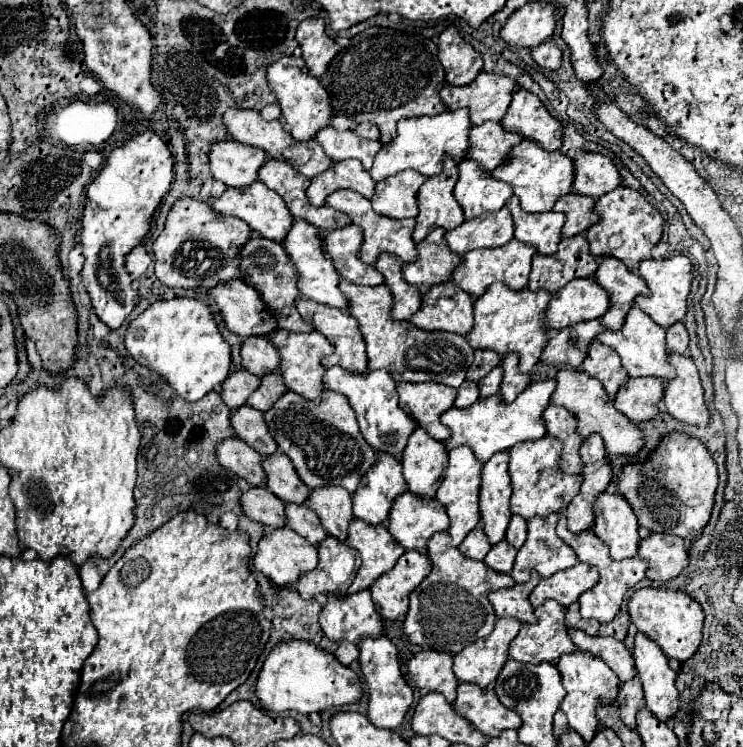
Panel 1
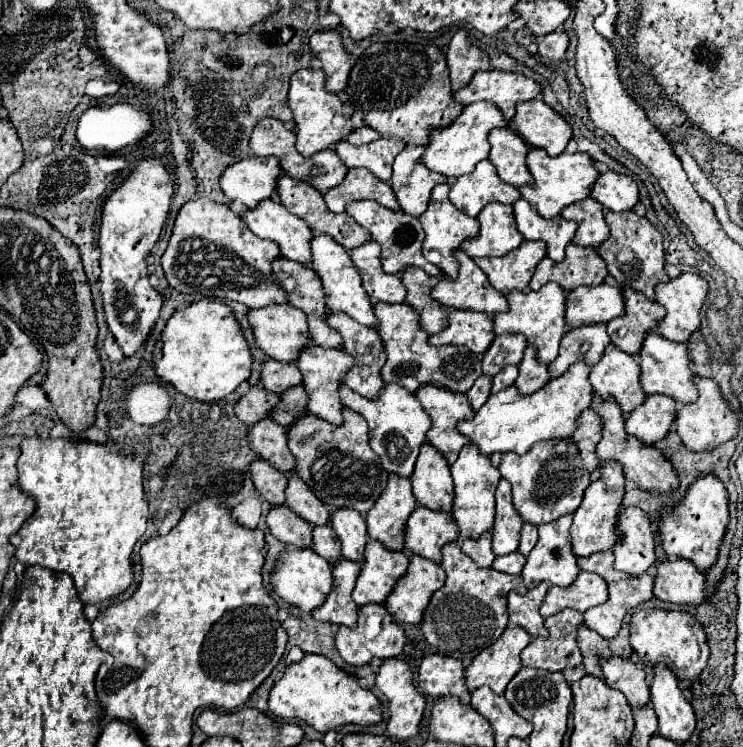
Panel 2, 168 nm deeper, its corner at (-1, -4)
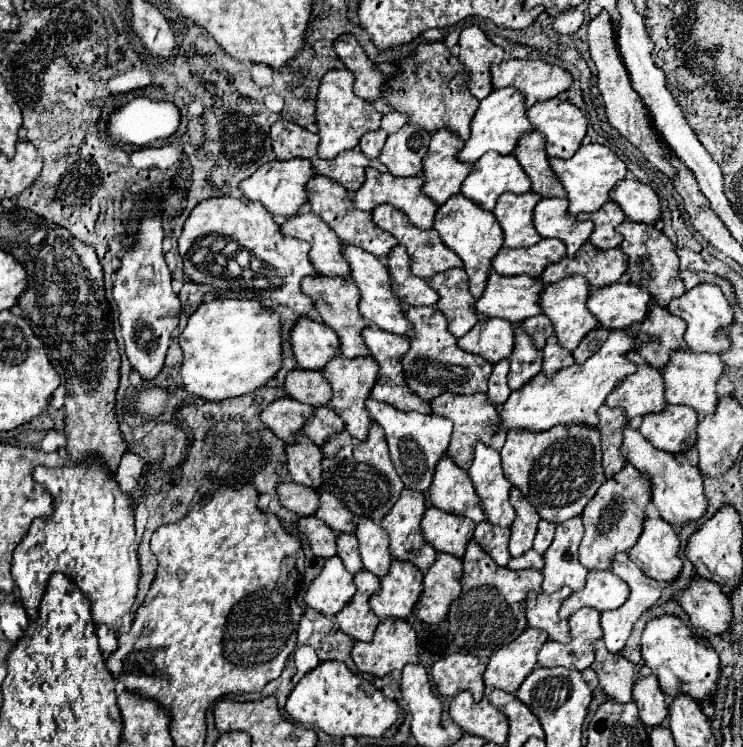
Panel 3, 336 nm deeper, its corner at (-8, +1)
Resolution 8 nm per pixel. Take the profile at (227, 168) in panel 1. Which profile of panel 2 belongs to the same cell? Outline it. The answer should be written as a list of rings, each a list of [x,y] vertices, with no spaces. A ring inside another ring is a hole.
[[[246,157],[246,161],[228,165],[222,171],[220,187],[230,199],[238,199],[254,209],[272,195],[278,175],[280,161],[276,157]]]

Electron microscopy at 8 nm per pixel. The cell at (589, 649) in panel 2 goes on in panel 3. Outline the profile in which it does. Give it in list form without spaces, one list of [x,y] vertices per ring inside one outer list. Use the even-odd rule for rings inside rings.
[[[597,640],[597,656],[591,666],[597,672],[601,688],[609,694],[609,698],[619,704],[627,704],[633,700],[633,684],[639,680],[633,664],[621,654],[611,654],[603,640]]]

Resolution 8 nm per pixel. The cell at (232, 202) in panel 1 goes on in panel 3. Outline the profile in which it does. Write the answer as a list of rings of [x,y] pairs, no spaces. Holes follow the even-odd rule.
[[[313,212],[297,214],[281,226],[281,232],[291,238],[299,238],[311,244],[311,260],[321,276],[349,278],[349,264],[341,256],[341,238]]]

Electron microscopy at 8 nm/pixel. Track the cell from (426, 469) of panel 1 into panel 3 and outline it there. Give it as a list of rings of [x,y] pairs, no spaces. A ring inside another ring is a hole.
[[[443,456],[437,464],[429,498],[445,512],[467,516],[477,524],[485,520],[485,512],[481,512],[481,500],[477,500],[477,492],[469,480],[469,474],[461,470],[449,456]]]

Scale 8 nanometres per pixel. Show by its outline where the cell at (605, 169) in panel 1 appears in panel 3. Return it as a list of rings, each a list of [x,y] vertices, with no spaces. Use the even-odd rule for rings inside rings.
[[[621,180],[613,192],[611,200],[621,206],[627,220],[641,224],[655,224],[661,220],[661,200],[655,190],[639,180]]]

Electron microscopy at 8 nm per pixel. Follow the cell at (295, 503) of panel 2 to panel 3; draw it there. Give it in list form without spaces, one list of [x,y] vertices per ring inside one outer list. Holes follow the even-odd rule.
[[[321,490],[319,496],[321,496],[321,506],[315,516],[321,518],[335,532],[355,534],[357,522],[355,522],[353,512],[349,512],[349,508],[345,508],[345,504],[341,504],[341,500],[337,500],[333,494],[329,494],[325,490]]]

